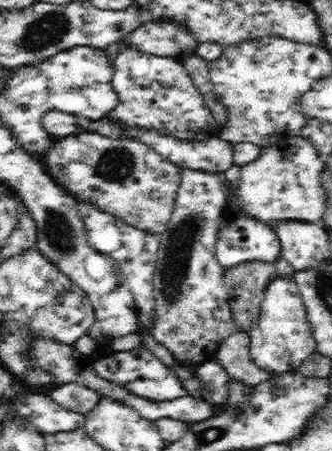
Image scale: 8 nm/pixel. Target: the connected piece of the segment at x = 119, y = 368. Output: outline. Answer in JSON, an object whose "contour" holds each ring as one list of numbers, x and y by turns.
{"contour":[[144,347,125,353,113,353,111,357,107,354,97,356,95,372,103,379,125,386,134,395,152,401,168,401,188,395,183,383,172,369,156,359,151,351]]}

